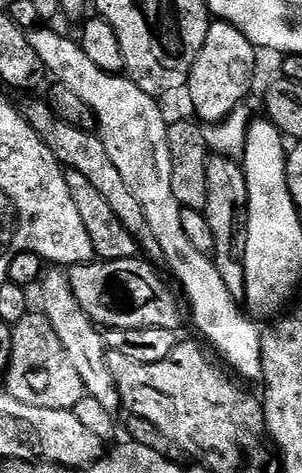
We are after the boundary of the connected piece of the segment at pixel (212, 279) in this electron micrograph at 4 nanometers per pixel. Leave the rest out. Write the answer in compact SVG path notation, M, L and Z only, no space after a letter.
M39 28L29 31L30 43L36 51L36 56L44 60L44 68L47 75L57 85L69 88L75 96L80 96L98 121L96 133L98 138L107 149L108 156L112 159L112 164L119 169L120 176L127 182L128 188L136 200L140 201L144 214L148 219L148 224L152 227L152 234L156 236L157 243L160 244L162 258L170 266L173 276L180 282L179 287L185 296L188 310L192 312L192 322L197 330L216 348L217 352L234 368L233 373L239 379L261 381L263 374L263 354L262 336L259 325L245 311L238 306L228 288L225 287L224 280L220 277L220 272L216 268L213 259L193 247L191 240L185 235L180 216L183 209L176 199L176 194L172 189L172 156L171 146L168 144L168 117L164 111L158 107L159 99L155 95L144 92L144 88L137 86L134 81L122 74L109 74L104 72L84 52L81 41L65 38L62 34L57 34L54 30Z

